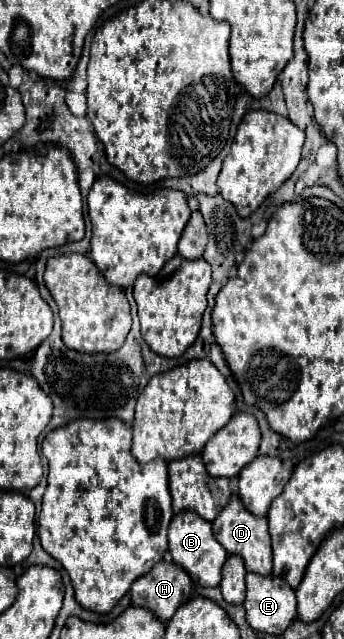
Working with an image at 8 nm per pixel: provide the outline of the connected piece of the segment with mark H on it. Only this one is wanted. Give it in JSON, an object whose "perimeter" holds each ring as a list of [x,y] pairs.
{"perimeter":[[[159,561],[147,575],[131,585],[133,605],[153,611],[163,623],[167,623],[189,597],[191,577],[173,561]]]}

